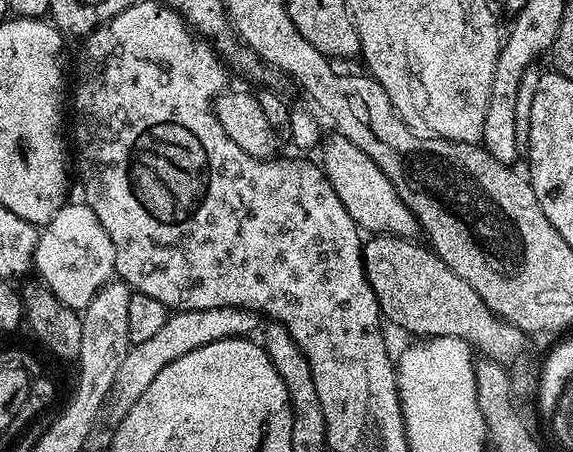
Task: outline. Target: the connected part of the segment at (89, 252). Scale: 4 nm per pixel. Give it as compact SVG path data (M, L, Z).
M87 204L61 205L58 212L39 230L36 239L34 269L44 279L46 288L66 307L77 311L87 309L105 283L116 273L114 243Z

